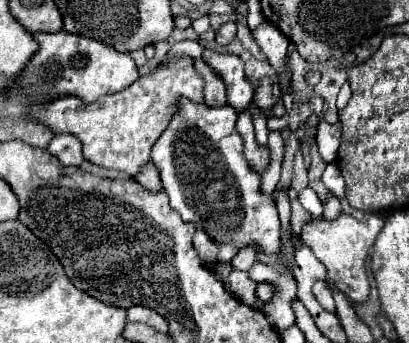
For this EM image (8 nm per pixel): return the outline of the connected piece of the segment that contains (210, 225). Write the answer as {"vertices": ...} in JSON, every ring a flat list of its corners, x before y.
{"vertices":[[178,99,176,115,170,119,168,127,164,129,164,133,160,135,160,139,156,139,152,147,152,163,160,173,164,191,170,197,170,207,176,209,184,221,192,221,198,227,206,229,206,233,218,243,232,239,238,245,238,249,254,241,264,251,260,257,262,263,282,265,278,211,272,203,272,197,260,193,260,177,254,175,254,171,244,159,242,137,234,129,236,117,238,113,230,105,210,109,206,103,192,103,190,99]]}

